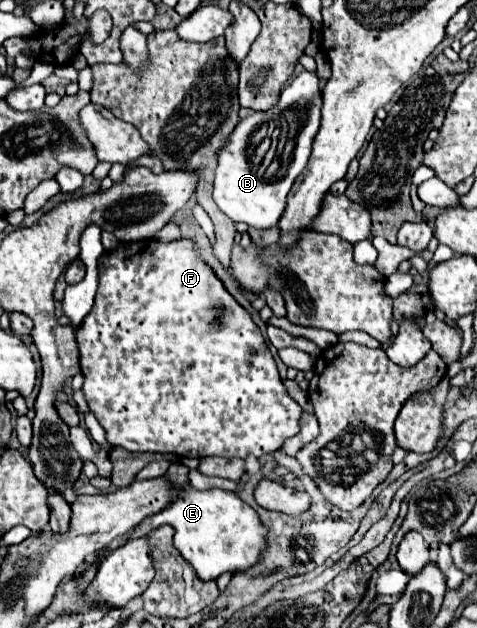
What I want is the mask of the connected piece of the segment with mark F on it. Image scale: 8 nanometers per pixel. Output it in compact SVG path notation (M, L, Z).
M143 239L135 243L121 243L109 253L103 253L97 259L99 271L99 289L95 295L93 309L85 315L81 325L75 329L75 339L79 347L81 373L85 377L83 393L89 403L89 411L97 417L101 427L105 429L107 441L113 447L123 447L127 451L151 451L151 453L173 453L179 457L207 457L219 455L225 459L245 459L247 455L261 457L265 453L277 451L285 439L293 437L299 431L299 415L301 407L289 397L275 359L259 331L253 323L251 315L233 299L233 295L225 289L223 281L213 273L213 269L201 259L199 245L193 239L175 239L169 243L161 243L157 239Z

